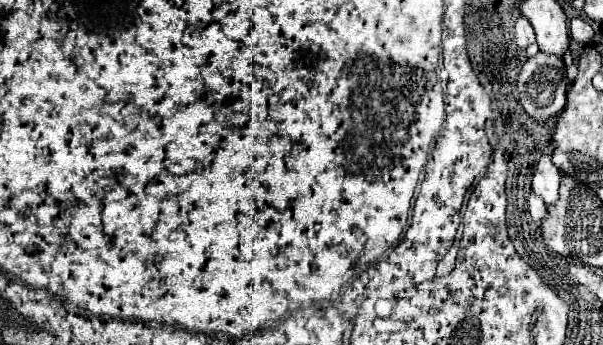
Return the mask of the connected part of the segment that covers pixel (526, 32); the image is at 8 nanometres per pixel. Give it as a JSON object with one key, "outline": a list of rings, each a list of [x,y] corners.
{"outline":[[[524,16],[518,18],[514,30],[516,30],[516,38],[514,40],[516,40],[516,44],[520,48],[526,48],[526,46],[530,46],[534,42],[534,28],[530,28],[530,22]]]}

